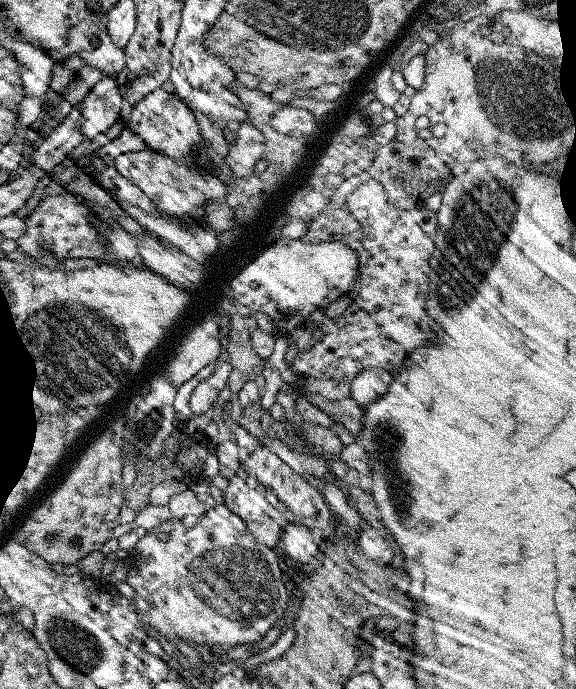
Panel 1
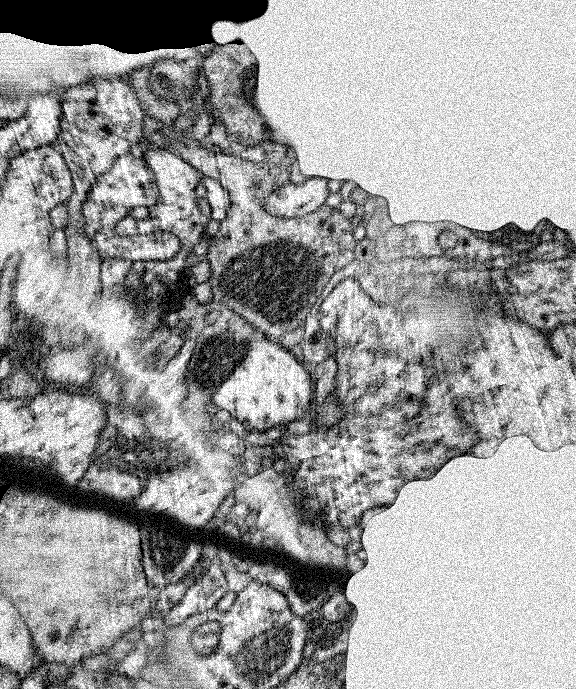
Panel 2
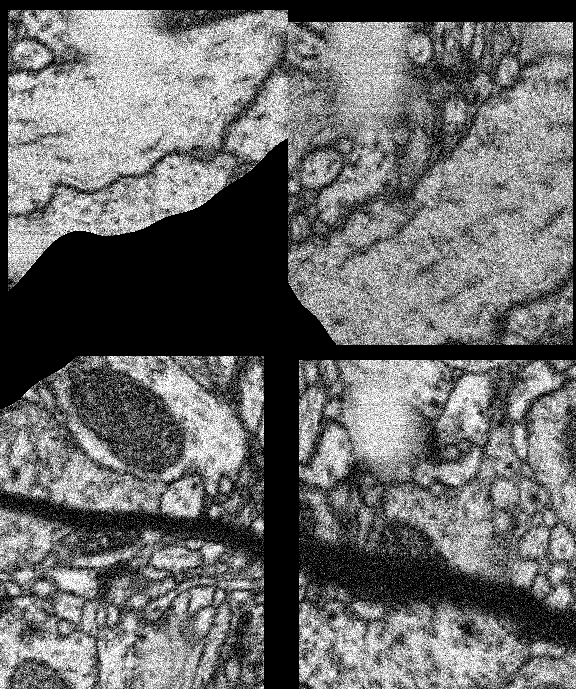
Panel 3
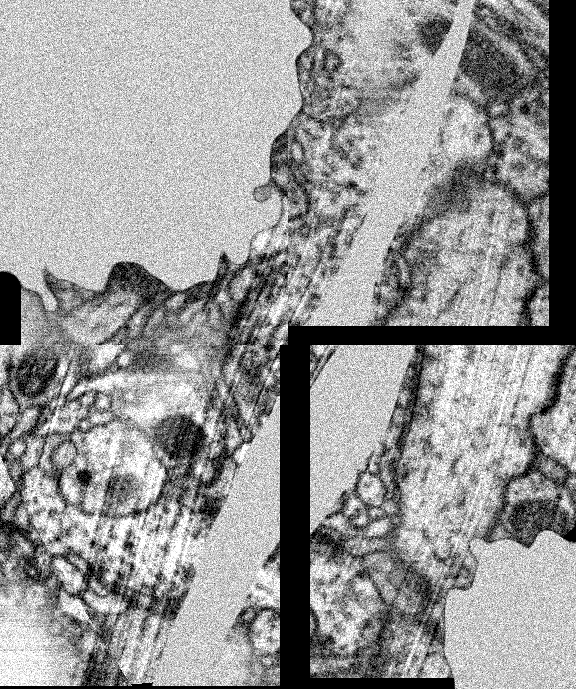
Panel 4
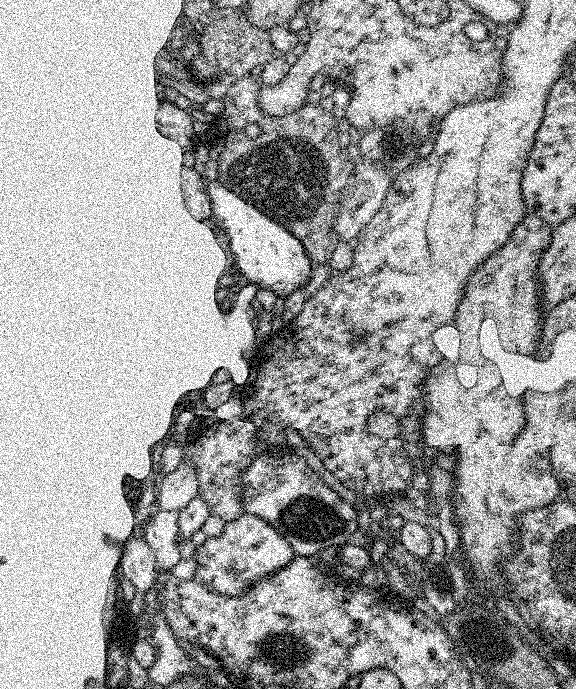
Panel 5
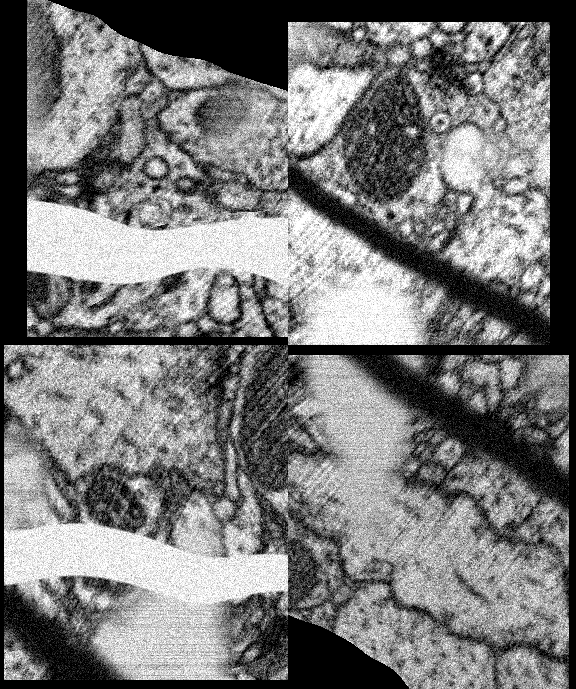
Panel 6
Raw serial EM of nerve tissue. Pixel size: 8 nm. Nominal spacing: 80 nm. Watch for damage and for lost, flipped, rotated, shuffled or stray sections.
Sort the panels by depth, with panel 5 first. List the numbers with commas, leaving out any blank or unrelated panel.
5, 6, 4, 2, 3, 1

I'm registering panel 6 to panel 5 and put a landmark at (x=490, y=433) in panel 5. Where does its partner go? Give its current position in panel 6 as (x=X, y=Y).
(x=403, y=566)

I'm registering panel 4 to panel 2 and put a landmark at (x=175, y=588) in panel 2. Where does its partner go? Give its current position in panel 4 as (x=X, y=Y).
(x=37, y=406)

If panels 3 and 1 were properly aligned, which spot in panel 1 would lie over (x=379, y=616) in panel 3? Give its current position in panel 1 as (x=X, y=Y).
(x=356, y=287)

